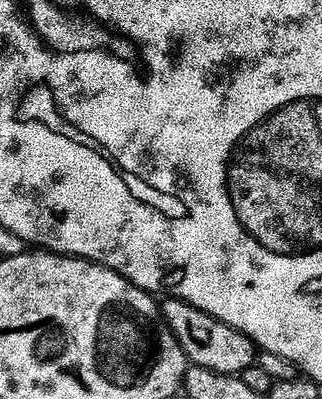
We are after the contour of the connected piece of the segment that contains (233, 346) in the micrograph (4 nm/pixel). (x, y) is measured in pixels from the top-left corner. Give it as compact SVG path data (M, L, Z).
M167 299L162 302L161 308L167 326L181 343L192 366L207 369L211 373L242 375L245 370L256 364L257 346L241 331L221 323L215 317L210 317L205 311L193 307L187 301Z

